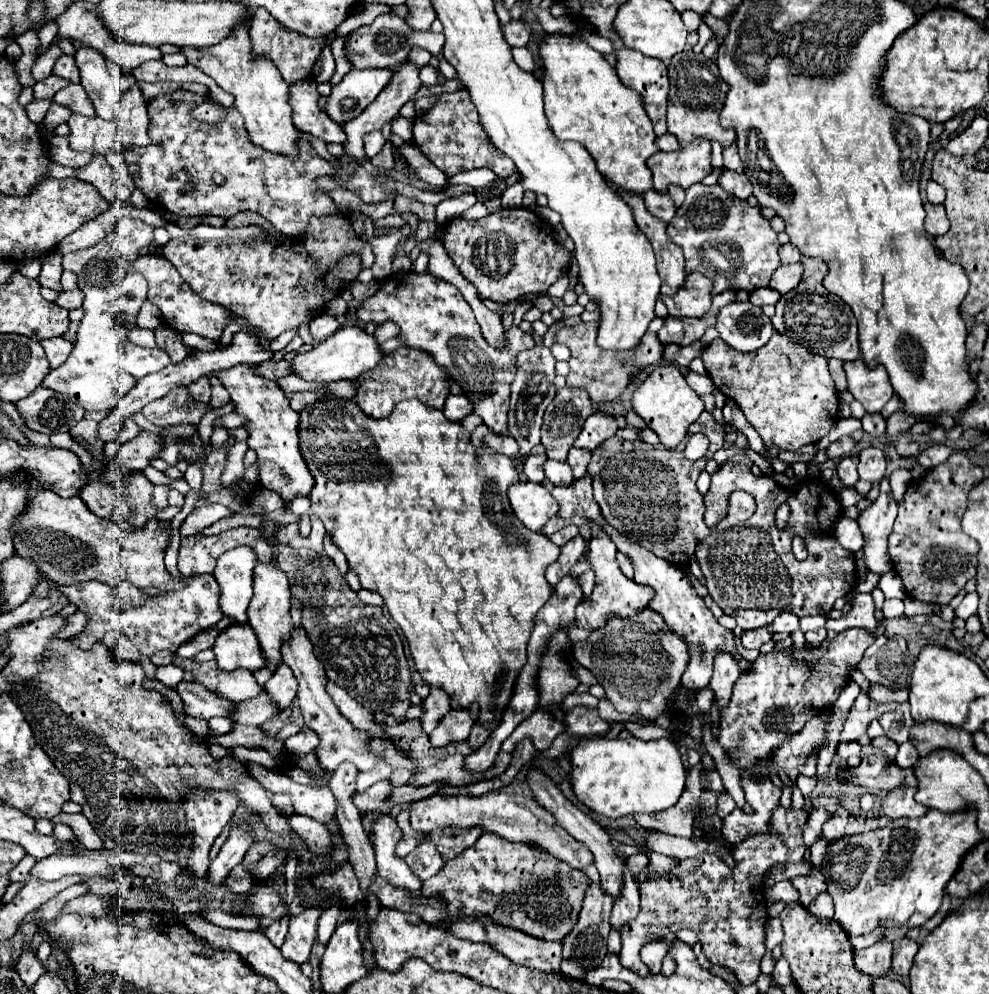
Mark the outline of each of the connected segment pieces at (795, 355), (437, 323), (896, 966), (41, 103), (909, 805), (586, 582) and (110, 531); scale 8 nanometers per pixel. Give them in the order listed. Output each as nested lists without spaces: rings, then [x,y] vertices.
[[[774,332],[774,336],[768,340],[764,348],[756,352],[748,352],[748,354],[736,352],[734,348],[724,344],[720,338],[716,338],[710,346],[704,348],[702,360],[716,388],[742,408],[746,420],[760,434],[766,448],[798,450],[804,444],[814,444],[820,438],[824,438],[828,430],[838,422],[840,398],[838,398],[836,384],[832,380],[832,374],[828,370],[828,358],[806,350],[802,344],[788,340],[788,336],[780,336],[780,332]]]
[[[416,272],[390,274],[384,278],[376,294],[366,298],[356,310],[356,316],[362,322],[374,320],[378,324],[384,320],[394,320],[400,326],[400,336],[406,346],[432,354],[434,360],[448,370],[450,378],[464,388],[474,402],[474,412],[484,424],[498,434],[508,432],[506,414],[510,384],[516,376],[516,354],[534,346],[534,338],[530,334],[524,334],[520,328],[512,326],[510,332],[506,332],[508,348],[498,350],[488,346],[472,308],[462,298],[458,288],[430,274]]]
[[[902,938],[902,940],[896,940],[892,946],[894,946],[894,950],[892,950],[892,970],[898,978],[906,978],[910,968],[912,968],[914,954],[918,952],[918,944],[910,938]]]
[[[32,100],[32,102],[26,106],[28,118],[30,118],[32,122],[40,124],[40,122],[44,120],[44,116],[46,116],[46,112],[48,112],[50,104],[52,104],[52,102],[48,102],[48,100]]]
[[[912,786],[892,788],[886,794],[886,798],[882,800],[884,814],[892,820],[896,820],[896,818],[922,818],[928,812],[928,808],[918,804],[914,800],[914,794],[916,794],[916,788],[912,788]]]
[[[588,570],[588,572],[580,574],[580,576],[578,576],[578,582],[580,582],[580,586],[582,586],[584,596],[588,598],[588,596],[590,596],[590,592],[592,592],[592,588],[594,588],[594,572],[592,572],[592,570]]]
[[[40,484],[30,486],[28,498],[28,510],[14,526],[14,548],[16,554],[32,558],[50,580],[60,584],[98,580],[110,586],[128,580],[136,588],[152,586],[162,592],[184,588],[184,580],[174,578],[164,566],[164,554],[170,544],[170,520],[152,518],[144,528],[136,528],[130,522],[116,524],[96,516],[80,498],[60,498],[52,490],[42,490]]]

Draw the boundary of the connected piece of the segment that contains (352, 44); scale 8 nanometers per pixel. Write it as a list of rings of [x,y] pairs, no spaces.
[[[382,14],[372,24],[362,26],[350,34],[346,40],[346,54],[352,68],[398,68],[412,48],[426,48],[432,56],[440,54],[444,48],[444,34],[436,32],[416,32],[414,28],[408,28],[402,18],[396,14]]]

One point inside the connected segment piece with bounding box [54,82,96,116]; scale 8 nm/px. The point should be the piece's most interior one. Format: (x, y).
(73, 96)

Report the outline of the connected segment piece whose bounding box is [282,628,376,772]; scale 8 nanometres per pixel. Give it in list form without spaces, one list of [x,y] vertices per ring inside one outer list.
[[[304,628],[292,630],[288,640],[284,640],[282,658],[292,668],[294,676],[298,680],[298,702],[300,702],[304,722],[310,730],[314,730],[320,736],[320,744],[316,748],[316,756],[318,756],[320,766],[324,770],[332,772],[338,768],[338,764],[352,762],[358,770],[370,770],[376,764],[376,756],[370,754],[370,750],[368,750],[368,740],[366,740],[368,734],[352,728],[352,724],[348,724],[348,720],[344,720],[344,716],[340,716],[338,708],[332,704],[332,698],[328,696],[328,692],[324,688],[324,684],[328,682],[324,664],[316,656],[314,646],[310,642],[310,636]]]

